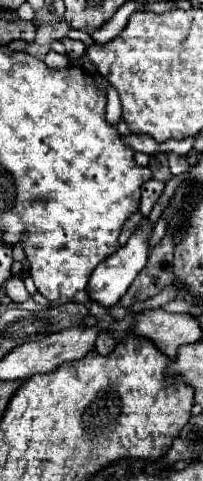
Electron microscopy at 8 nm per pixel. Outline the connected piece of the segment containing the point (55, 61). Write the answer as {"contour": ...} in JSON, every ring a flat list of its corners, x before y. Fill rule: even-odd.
{"contour":[[49,50,49,54,45,56,45,64,49,68,67,68,69,66,69,58,63,56,63,54,57,54,53,50]]}

